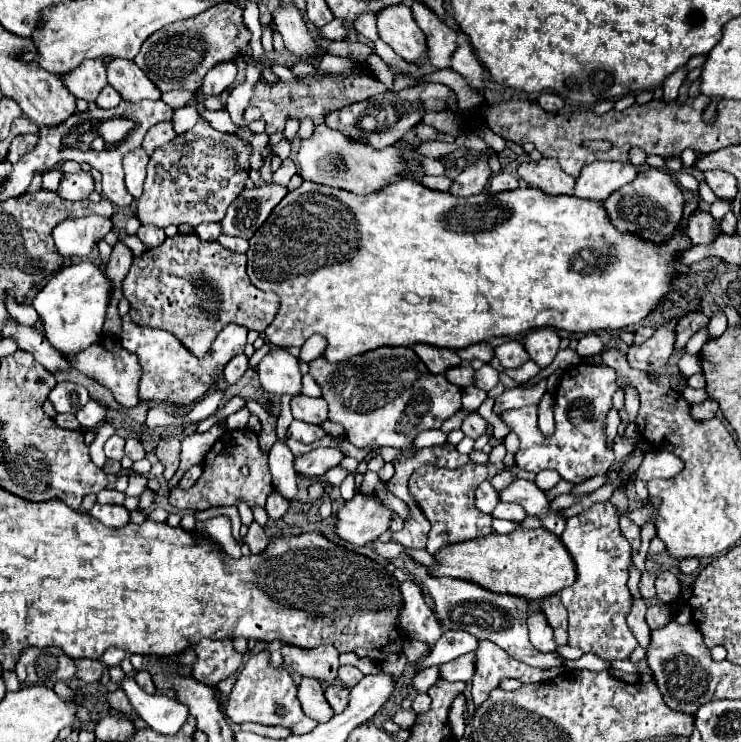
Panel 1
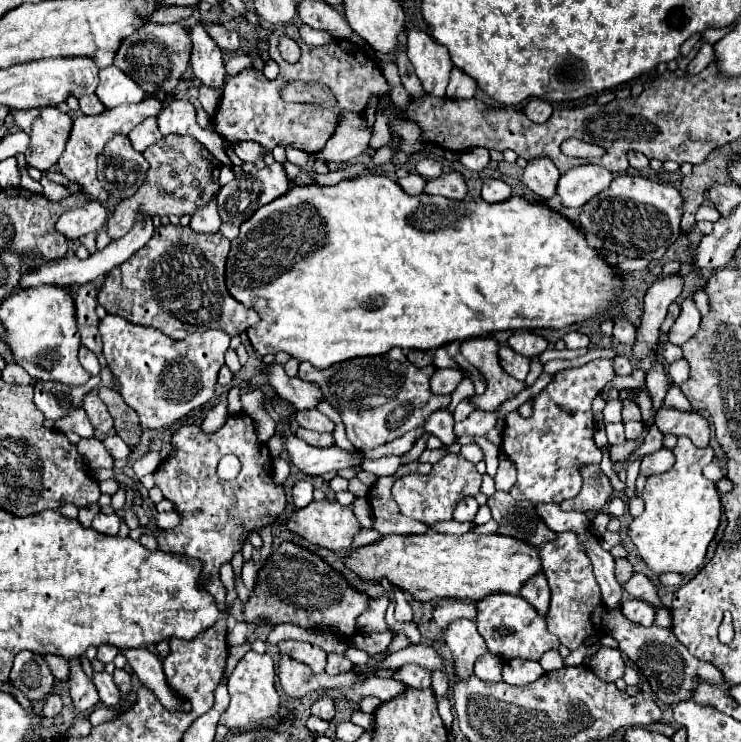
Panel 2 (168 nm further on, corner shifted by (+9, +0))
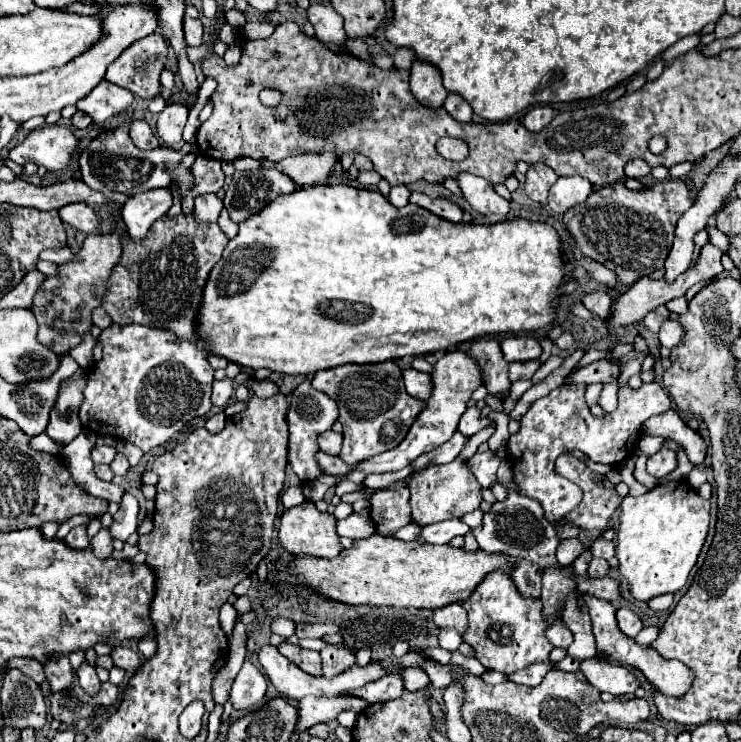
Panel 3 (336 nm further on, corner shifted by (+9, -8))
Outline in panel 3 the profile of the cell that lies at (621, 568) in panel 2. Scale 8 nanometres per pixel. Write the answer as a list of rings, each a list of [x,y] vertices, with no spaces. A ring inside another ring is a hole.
[[[595,556],[589,560],[589,576],[593,576],[593,578],[601,578],[601,576],[607,576],[607,570],[609,570],[607,560],[603,560],[603,558],[595,558]]]

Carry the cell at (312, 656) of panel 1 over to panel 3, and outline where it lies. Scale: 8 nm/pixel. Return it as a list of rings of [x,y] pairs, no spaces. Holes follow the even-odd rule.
[[[281,642],[277,646],[277,650],[289,658],[293,664],[297,664],[303,672],[313,674],[313,676],[321,676],[321,656],[315,650],[303,650],[291,642]]]

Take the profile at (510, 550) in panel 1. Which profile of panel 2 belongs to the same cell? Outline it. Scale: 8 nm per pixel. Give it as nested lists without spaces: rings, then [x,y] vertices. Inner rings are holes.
[[[425,532],[417,536],[387,534],[379,542],[357,548],[347,558],[347,566],[365,580],[387,578],[393,586],[413,594],[421,602],[433,602],[439,598],[479,600],[487,594],[519,594],[521,586],[541,574],[539,548],[523,540],[501,534],[439,534]]]

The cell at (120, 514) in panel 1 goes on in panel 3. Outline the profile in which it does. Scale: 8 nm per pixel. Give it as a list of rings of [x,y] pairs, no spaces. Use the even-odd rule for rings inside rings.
[[[107,528],[99,530],[99,534],[93,538],[91,542],[93,546],[93,554],[97,558],[111,558],[111,552],[113,552],[113,540],[111,540],[111,534]]]

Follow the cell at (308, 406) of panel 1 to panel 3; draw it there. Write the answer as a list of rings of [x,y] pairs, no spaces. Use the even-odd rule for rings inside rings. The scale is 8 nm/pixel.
[[[327,430],[319,436],[319,448],[321,452],[325,454],[331,454],[331,456],[339,456],[339,450],[341,450],[341,434],[333,432],[333,430]]]

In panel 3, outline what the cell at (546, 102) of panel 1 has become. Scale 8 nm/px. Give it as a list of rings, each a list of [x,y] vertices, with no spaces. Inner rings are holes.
[[[545,104],[545,106],[535,106],[535,108],[531,108],[531,110],[525,114],[523,124],[525,124],[527,130],[539,132],[539,130],[543,130],[551,120],[553,120],[553,108]]]

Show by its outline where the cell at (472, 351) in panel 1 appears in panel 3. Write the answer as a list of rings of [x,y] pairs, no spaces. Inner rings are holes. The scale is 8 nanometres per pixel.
[[[481,338],[471,344],[471,356],[479,362],[483,370],[483,384],[489,390],[489,394],[505,392],[509,390],[511,382],[507,378],[509,364],[503,358],[503,352],[499,348],[499,342],[495,338]]]

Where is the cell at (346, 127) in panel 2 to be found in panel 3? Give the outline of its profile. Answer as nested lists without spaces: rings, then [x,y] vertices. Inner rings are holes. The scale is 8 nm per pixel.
[[[299,154],[277,162],[275,168],[285,172],[297,186],[315,186],[325,184],[337,162],[339,158],[335,158],[335,154]]]

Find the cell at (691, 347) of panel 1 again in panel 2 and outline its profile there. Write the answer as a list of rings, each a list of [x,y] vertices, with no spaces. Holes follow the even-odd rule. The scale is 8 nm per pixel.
[[[695,290],[681,304],[681,316],[677,318],[677,322],[673,324],[673,328],[669,332],[669,342],[677,344],[677,346],[683,346],[691,336],[695,336],[695,332],[699,330],[699,324],[701,324],[701,312],[699,312],[693,296],[695,296]]]

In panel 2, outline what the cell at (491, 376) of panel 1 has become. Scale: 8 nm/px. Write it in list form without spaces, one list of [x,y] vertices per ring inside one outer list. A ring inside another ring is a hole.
[[[435,370],[431,378],[431,390],[435,394],[453,394],[461,380],[463,380],[461,370]]]

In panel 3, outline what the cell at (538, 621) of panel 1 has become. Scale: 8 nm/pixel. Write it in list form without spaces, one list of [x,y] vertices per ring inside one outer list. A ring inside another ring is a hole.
[[[493,570],[487,574],[487,578],[483,578],[483,582],[479,582],[479,586],[473,590],[471,598],[467,598],[463,608],[467,610],[469,618],[463,642],[473,648],[475,658],[487,670],[511,674],[535,662],[549,660],[553,646],[545,636],[547,620],[543,618],[543,604],[539,598],[523,598],[515,588],[509,572]]]

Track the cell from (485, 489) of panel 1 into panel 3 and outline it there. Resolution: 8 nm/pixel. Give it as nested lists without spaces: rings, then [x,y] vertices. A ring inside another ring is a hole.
[[[453,518],[453,520],[421,526],[417,542],[423,542],[423,544],[449,544],[455,536],[465,536],[467,532],[469,532],[469,526],[465,522]]]

